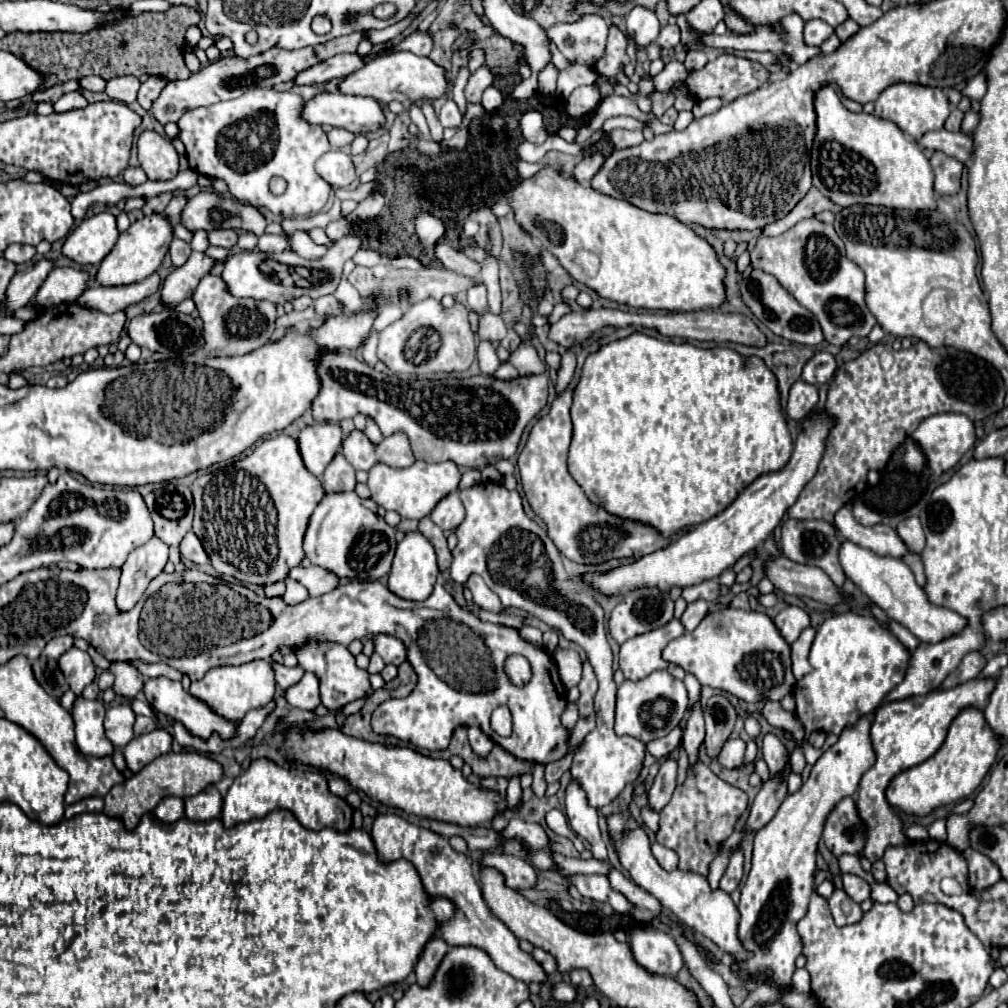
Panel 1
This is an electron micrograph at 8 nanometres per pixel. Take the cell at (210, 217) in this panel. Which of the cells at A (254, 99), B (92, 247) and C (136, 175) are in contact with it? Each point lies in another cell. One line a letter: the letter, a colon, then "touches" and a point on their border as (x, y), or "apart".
A: touches (246, 203)
B: apart
C: apart

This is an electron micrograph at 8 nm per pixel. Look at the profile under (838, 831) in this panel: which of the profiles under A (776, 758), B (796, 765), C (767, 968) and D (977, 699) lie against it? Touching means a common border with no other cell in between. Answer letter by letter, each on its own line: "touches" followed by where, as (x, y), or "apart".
A: apart
B: apart
C: touches (831, 810)
D: touches (862, 824)

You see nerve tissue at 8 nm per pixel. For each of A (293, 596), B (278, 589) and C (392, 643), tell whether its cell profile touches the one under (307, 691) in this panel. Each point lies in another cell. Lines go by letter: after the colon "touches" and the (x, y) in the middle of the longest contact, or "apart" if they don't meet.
A: apart
B: apart
C: apart

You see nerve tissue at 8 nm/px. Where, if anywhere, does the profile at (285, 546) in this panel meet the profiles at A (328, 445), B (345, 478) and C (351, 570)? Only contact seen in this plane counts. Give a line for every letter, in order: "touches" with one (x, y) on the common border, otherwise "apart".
A: touches (303, 459)
B: touches (322, 485)
C: touches (307, 525)

